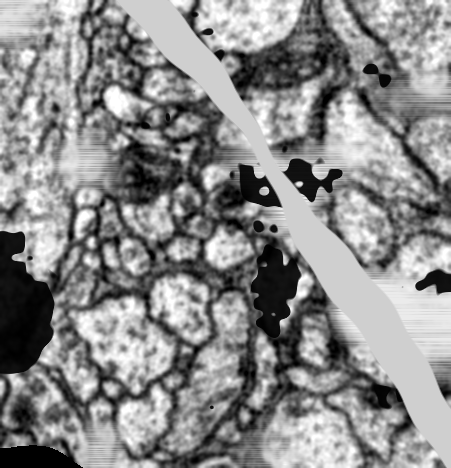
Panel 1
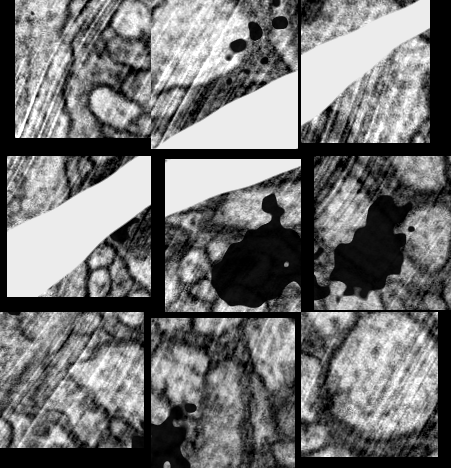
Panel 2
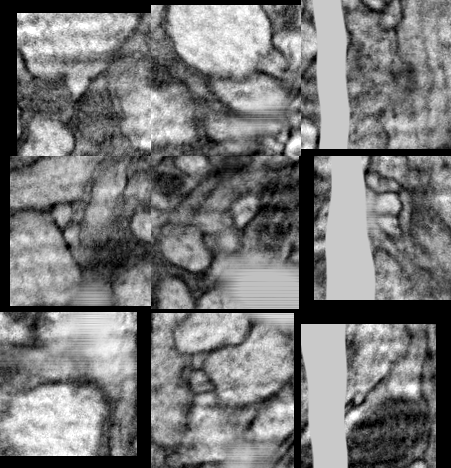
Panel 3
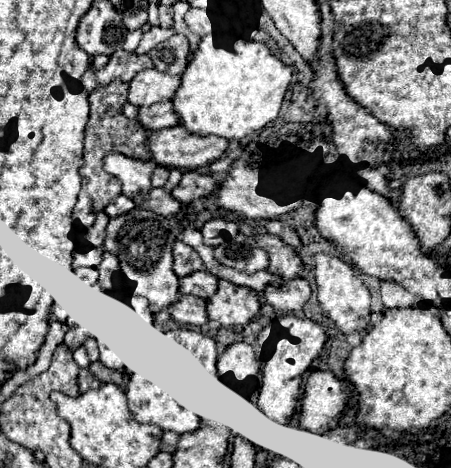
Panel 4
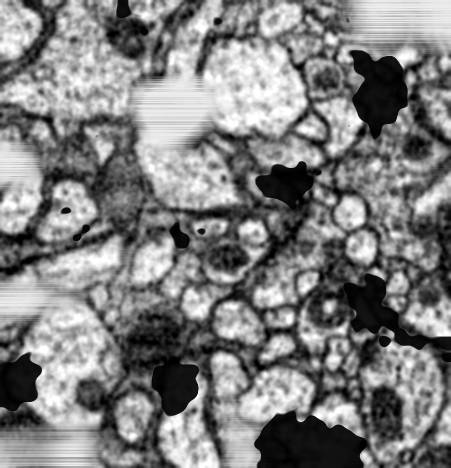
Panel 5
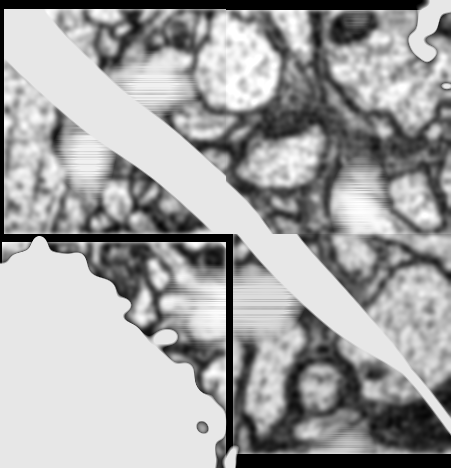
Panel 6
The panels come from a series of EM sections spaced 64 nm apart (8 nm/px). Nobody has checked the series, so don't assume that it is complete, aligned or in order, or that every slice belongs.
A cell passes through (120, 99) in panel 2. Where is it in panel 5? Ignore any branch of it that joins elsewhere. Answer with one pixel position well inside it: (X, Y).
(351, 213)

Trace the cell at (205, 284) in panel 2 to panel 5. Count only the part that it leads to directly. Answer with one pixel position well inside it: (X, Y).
(280, 321)

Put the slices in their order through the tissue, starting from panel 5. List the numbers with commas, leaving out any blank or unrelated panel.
5, 3, 6, 4, 1, 2

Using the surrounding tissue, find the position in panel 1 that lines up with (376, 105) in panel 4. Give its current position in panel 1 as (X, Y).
(387, 35)

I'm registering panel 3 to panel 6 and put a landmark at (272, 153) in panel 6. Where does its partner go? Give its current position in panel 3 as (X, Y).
(171, 115)

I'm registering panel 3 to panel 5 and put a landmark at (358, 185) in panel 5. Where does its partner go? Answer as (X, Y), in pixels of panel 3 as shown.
(310, 112)

